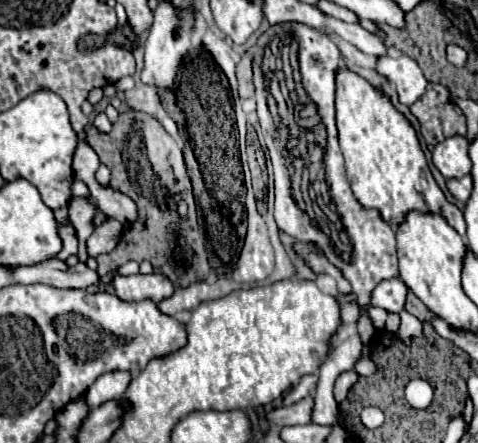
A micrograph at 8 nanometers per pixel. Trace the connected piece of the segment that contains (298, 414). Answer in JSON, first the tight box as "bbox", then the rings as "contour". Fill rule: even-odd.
{"bbox":[267,395,315,427],"contour":[[[307,395],[301,401],[297,401],[295,405],[273,409],[267,415],[267,419],[273,425],[279,425],[279,427],[285,427],[285,425],[307,425],[307,423],[311,423],[313,405],[315,405],[315,399],[311,395]]]}

